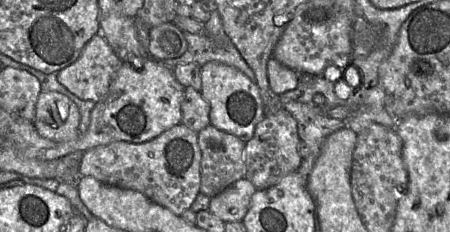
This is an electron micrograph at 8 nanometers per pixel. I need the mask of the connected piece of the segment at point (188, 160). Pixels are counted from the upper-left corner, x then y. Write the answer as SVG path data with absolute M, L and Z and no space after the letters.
M182 123L143 143L115 141L83 153L79 174L111 186L135 190L181 216L200 192L201 151L197 133Z

